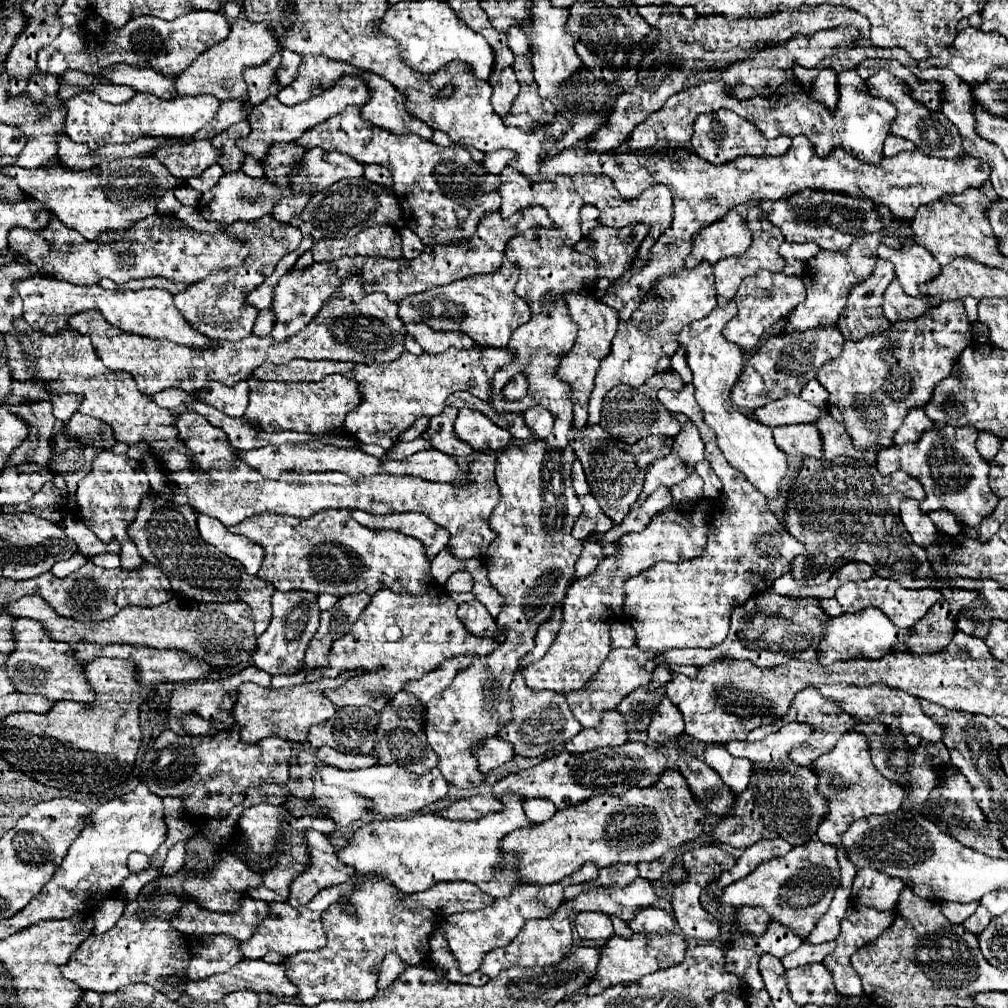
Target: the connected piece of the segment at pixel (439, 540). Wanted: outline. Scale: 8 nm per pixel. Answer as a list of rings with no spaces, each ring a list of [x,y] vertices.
[[[352,511],[352,515],[360,525],[368,529],[374,529],[374,531],[390,529],[390,531],[398,531],[422,541],[428,559],[434,559],[446,547],[446,539],[450,539],[446,531],[442,531],[436,523],[426,519],[426,515],[418,515],[418,513],[380,517],[380,515],[366,515],[362,511]]]

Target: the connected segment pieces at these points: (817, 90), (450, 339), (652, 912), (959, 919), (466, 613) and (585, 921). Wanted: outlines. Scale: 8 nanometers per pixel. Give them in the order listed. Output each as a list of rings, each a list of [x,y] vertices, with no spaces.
[[[824,69],[818,73],[814,81],[814,91],[810,93],[812,99],[818,99],[824,103],[830,111],[834,111],[836,101],[838,101],[838,85],[836,85],[836,71]]]
[[[408,323],[406,331],[428,353],[440,353],[440,351],[446,351],[450,347],[456,347],[456,349],[474,347],[474,341],[468,335],[462,335],[460,331],[436,331],[432,327],[428,327],[426,323]]]
[[[646,907],[640,909],[628,923],[628,927],[634,933],[644,933],[644,935],[666,935],[672,931],[674,921],[672,917],[662,911],[662,909],[654,909],[654,907]]]
[[[946,901],[946,903],[942,903],[942,913],[944,913],[952,923],[964,923],[964,919],[968,919],[968,917],[972,915],[972,911],[976,911],[978,905],[980,905],[980,901],[974,901],[974,903],[970,903],[970,905]]]
[[[480,601],[462,603],[458,607],[458,617],[462,619],[464,627],[470,633],[474,633],[476,637],[502,637],[496,627],[496,621],[490,617],[484,603],[480,603]]]
[[[578,913],[574,917],[574,927],[580,935],[580,939],[594,939],[594,941],[602,941],[614,935],[612,923],[608,919],[608,915],[604,913]]]

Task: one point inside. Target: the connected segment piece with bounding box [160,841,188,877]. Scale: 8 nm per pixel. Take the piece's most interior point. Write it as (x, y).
(175, 861)

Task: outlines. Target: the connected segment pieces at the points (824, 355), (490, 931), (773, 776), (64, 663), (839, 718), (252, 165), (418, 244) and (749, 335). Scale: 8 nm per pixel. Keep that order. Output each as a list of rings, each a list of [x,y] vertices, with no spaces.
[[[836,325],[814,327],[808,331],[782,331],[766,339],[766,343],[746,361],[738,383],[732,387],[732,401],[738,409],[754,413],[770,401],[786,395],[800,395],[804,385],[816,377],[822,363],[834,359],[842,351],[844,337]]]
[[[586,863],[580,871],[576,871],[570,879],[558,881],[558,883],[550,883],[546,887],[516,887],[512,891],[510,897],[502,897],[502,899],[494,899],[492,905],[480,909],[480,911],[466,911],[466,913],[454,913],[450,917],[444,917],[444,933],[446,939],[450,943],[452,953],[458,959],[460,971],[464,975],[470,975],[474,971],[480,969],[484,955],[490,953],[496,947],[506,947],[508,943],[512,943],[516,939],[516,935],[520,933],[520,929],[526,925],[526,921],[530,919],[546,919],[550,917],[554,911],[558,911],[558,907],[562,905],[564,899],[564,885],[578,885],[578,883],[590,883],[598,879],[598,865],[596,863]]]
[[[796,767],[790,771],[782,769],[782,773],[760,773],[760,771],[756,771],[752,775],[748,789],[738,795],[738,799],[734,803],[734,811],[720,817],[718,825],[708,833],[708,837],[692,841],[688,845],[682,845],[678,851],[672,849],[670,851],[672,861],[640,863],[640,877],[648,879],[648,881],[658,881],[662,877],[662,873],[666,873],[670,869],[670,865],[674,865],[676,855],[684,853],[686,849],[712,845],[712,843],[724,843],[730,847],[746,849],[746,847],[754,845],[758,839],[782,837],[790,845],[804,845],[808,839],[812,839],[816,835],[820,821],[828,813],[826,799],[816,793],[816,787],[818,787],[818,777],[808,767]]]
[[[22,617],[14,621],[14,637],[18,639],[18,649],[10,653],[6,663],[8,667],[6,673],[16,683],[20,693],[44,695],[54,701],[72,699],[80,703],[92,703],[96,699],[96,691],[90,687],[90,683],[84,677],[84,661],[78,661],[72,655],[74,653],[72,645],[54,641],[40,621],[22,619]]]
[[[808,687],[806,691],[800,691],[800,693],[796,695],[796,699],[794,699],[790,711],[788,711],[778,723],[774,723],[774,725],[760,725],[758,729],[754,729],[754,731],[748,735],[748,739],[750,739],[750,741],[764,739],[766,735],[774,733],[778,727],[782,727],[782,725],[786,725],[786,723],[792,723],[792,721],[808,723],[808,725],[814,729],[811,736],[802,746],[793,749],[789,753],[790,760],[792,763],[796,763],[796,765],[810,765],[810,763],[812,763],[814,759],[818,759],[820,755],[832,751],[834,745],[838,743],[838,739],[840,739],[844,733],[848,733],[848,731],[852,729],[852,725],[854,725],[854,723],[850,721],[850,715],[844,713],[844,711],[838,707],[836,701],[822,697],[822,693],[820,693],[816,687]]]
[[[246,157],[246,163],[242,165],[242,173],[248,175],[248,177],[262,177],[264,175],[264,169],[262,169],[262,165],[260,165],[258,159]]]
[[[406,227],[406,231],[402,231],[402,251],[404,251],[406,259],[414,259],[424,251],[422,241],[408,227]]]
[[[756,271],[754,275],[746,277],[738,287],[738,293],[734,295],[734,301],[738,305],[738,315],[730,319],[730,323],[726,323],[722,335],[726,341],[738,345],[744,353],[754,351],[764,331],[768,331],[776,321],[794,311],[794,307],[804,299],[806,299],[806,287],[800,277],[790,277],[772,271]]]

